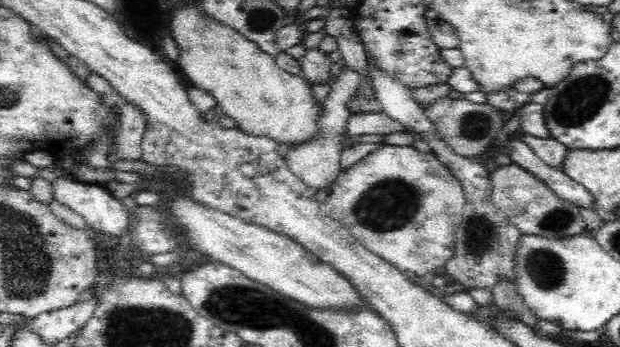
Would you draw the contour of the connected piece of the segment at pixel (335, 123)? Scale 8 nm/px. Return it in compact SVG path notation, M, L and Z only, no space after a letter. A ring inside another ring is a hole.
M343 66L341 74L337 77L337 82L332 85L329 94L323 101L323 111L318 123L318 135L312 137L310 141L304 141L300 145L290 145L285 161L288 163L290 170L304 184L312 187L315 191L328 188L343 171L340 158L344 151L343 135L346 134L346 125L350 117L347 103L356 93L356 87L364 84L360 73L352 70L348 66Z

